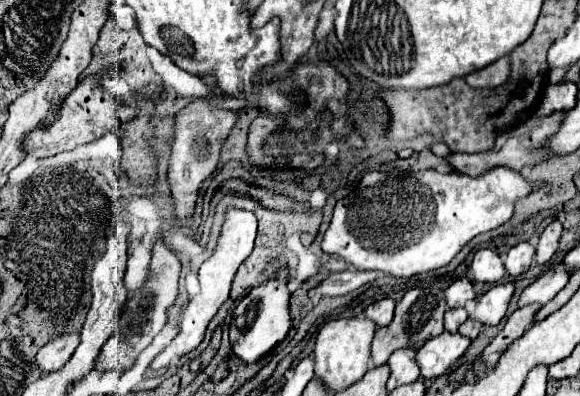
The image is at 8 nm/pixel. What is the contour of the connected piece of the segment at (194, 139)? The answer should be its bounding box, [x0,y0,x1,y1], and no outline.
[169,98,237,224]

